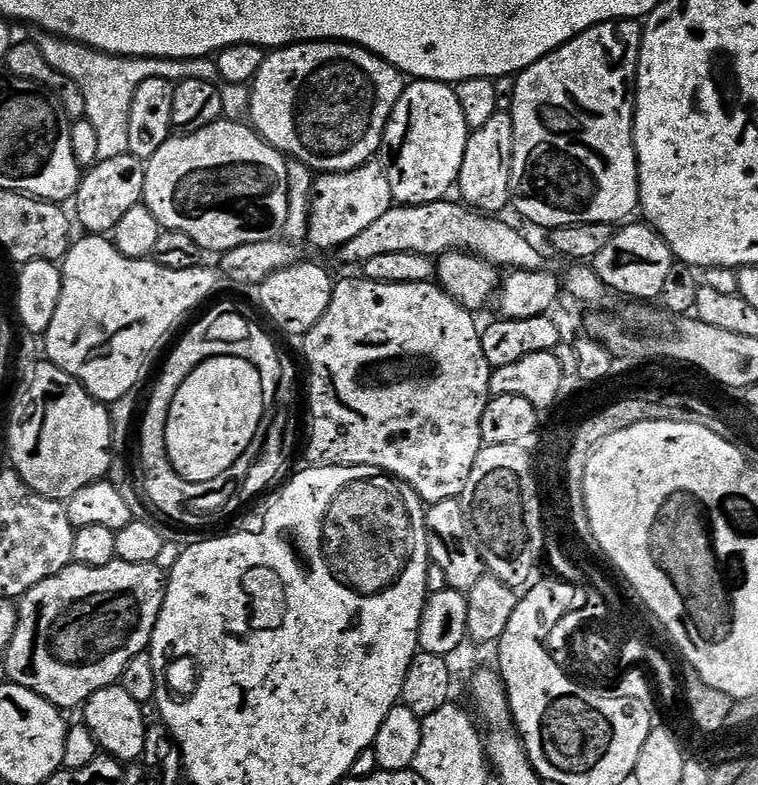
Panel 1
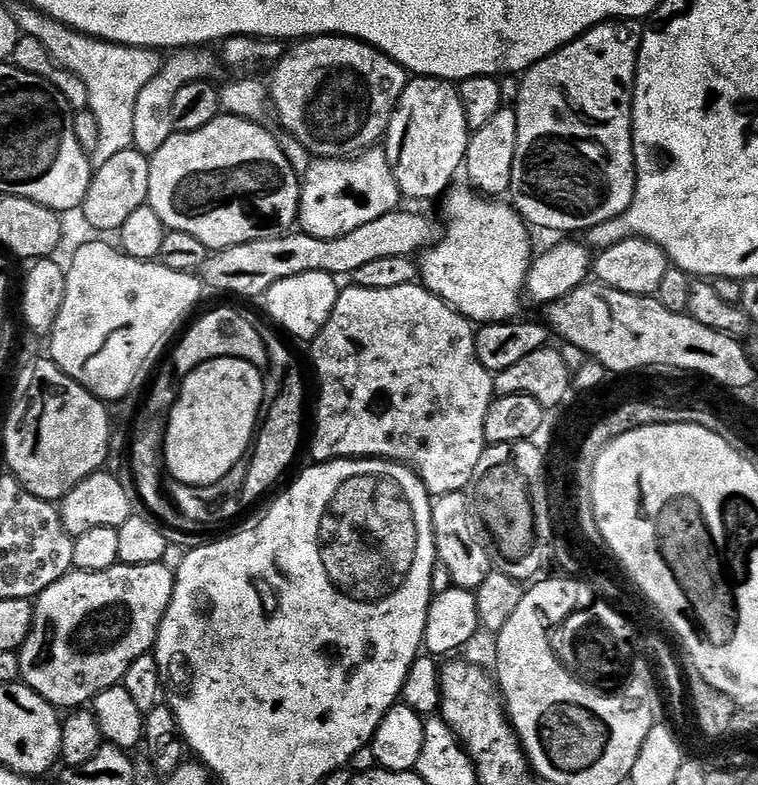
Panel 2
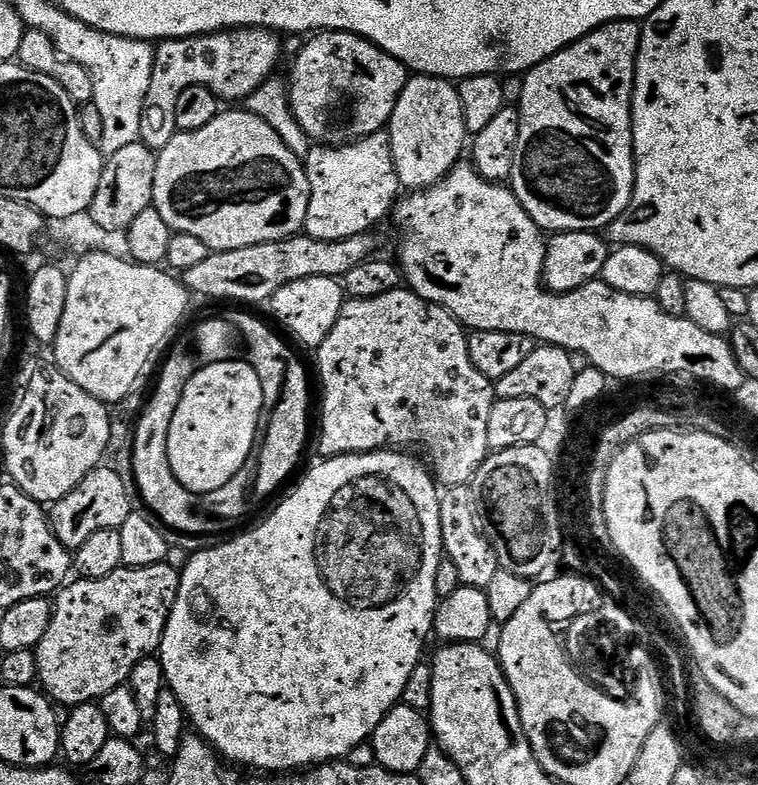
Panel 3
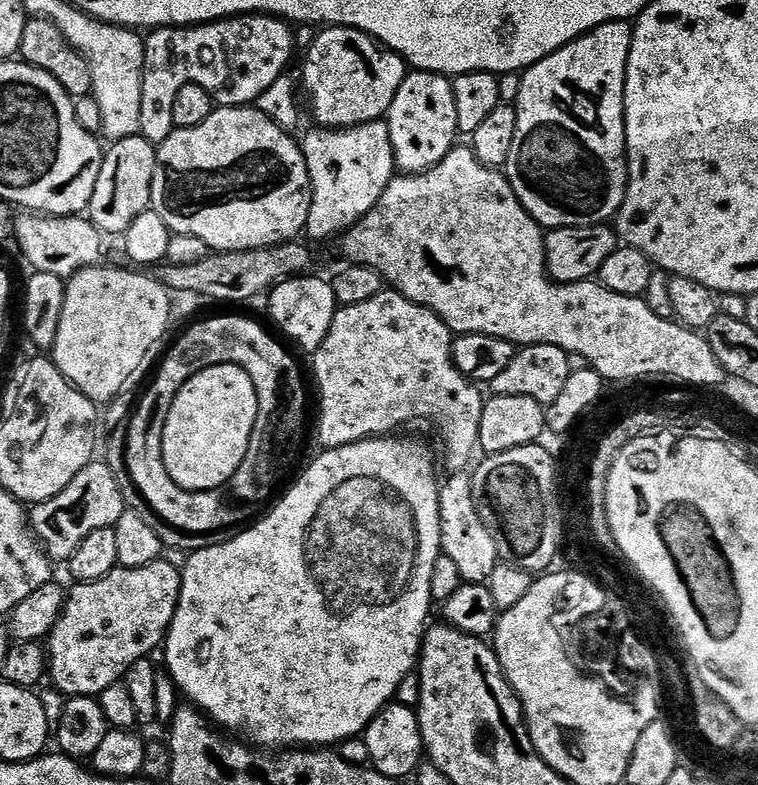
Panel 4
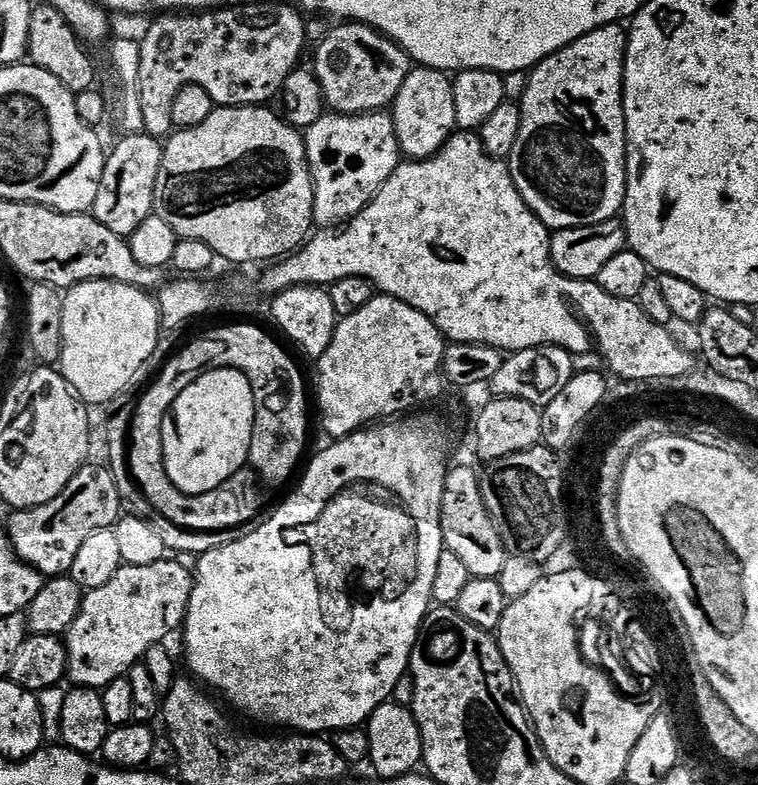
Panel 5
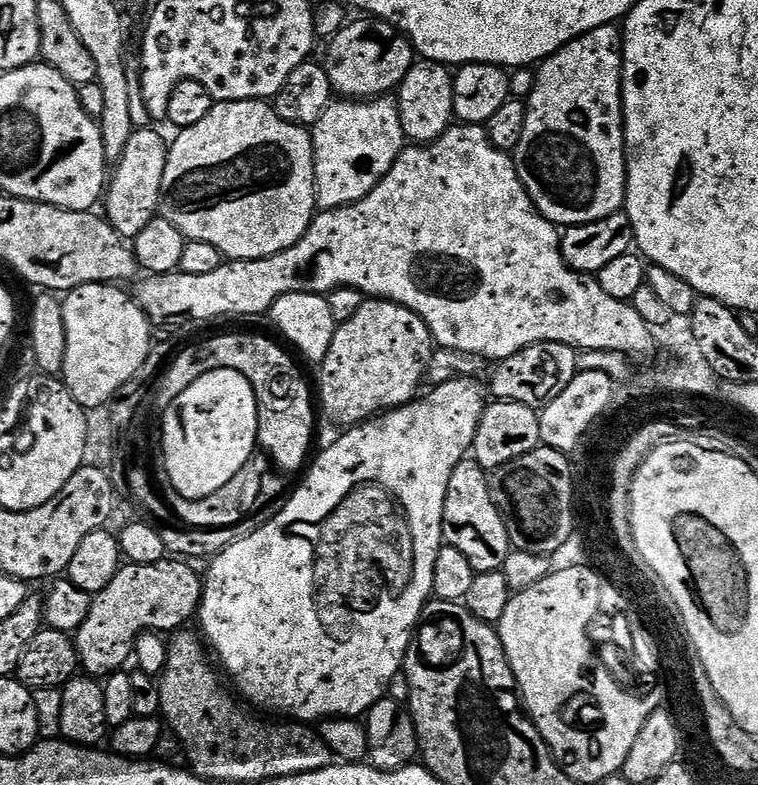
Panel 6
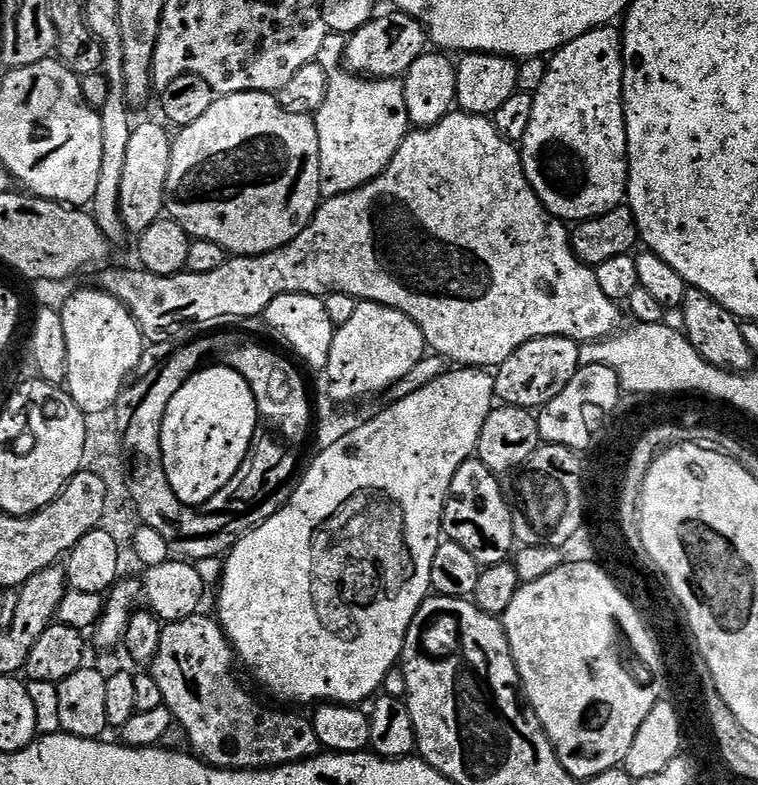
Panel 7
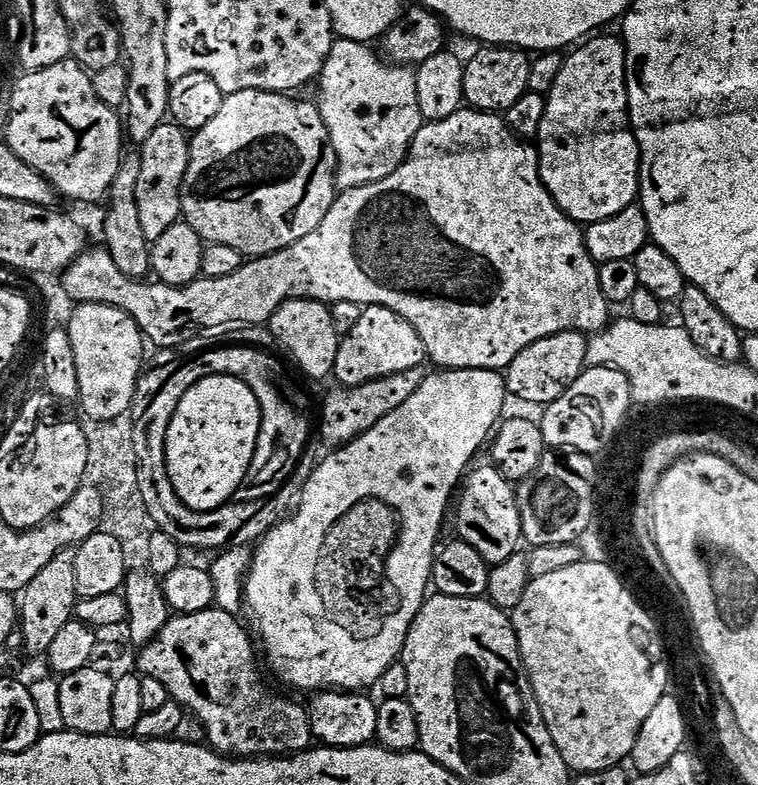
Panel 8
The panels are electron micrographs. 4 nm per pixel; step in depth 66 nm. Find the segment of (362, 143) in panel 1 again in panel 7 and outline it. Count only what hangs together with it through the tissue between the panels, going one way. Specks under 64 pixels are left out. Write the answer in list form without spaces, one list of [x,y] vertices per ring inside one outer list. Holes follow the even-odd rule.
[[[399,10],[389,11],[389,16],[377,14],[366,26],[347,37],[347,44],[342,57],[346,62],[347,71],[355,72],[358,76],[374,80],[394,80],[402,78],[429,51],[430,41],[423,24],[415,18]]]

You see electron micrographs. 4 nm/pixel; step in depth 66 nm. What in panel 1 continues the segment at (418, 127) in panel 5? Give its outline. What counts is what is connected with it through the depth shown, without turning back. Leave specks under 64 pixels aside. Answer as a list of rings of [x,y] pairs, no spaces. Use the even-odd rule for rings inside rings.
[[[413,79],[398,98],[392,111],[392,119],[389,120],[388,128],[384,132],[387,147],[396,148],[392,161],[387,161],[386,164],[393,201],[397,205],[429,204],[445,199],[451,193],[448,191],[451,188],[453,191],[457,187],[469,135],[470,129],[466,117],[462,115],[462,106],[458,102],[455,87],[443,84],[441,80]]]

